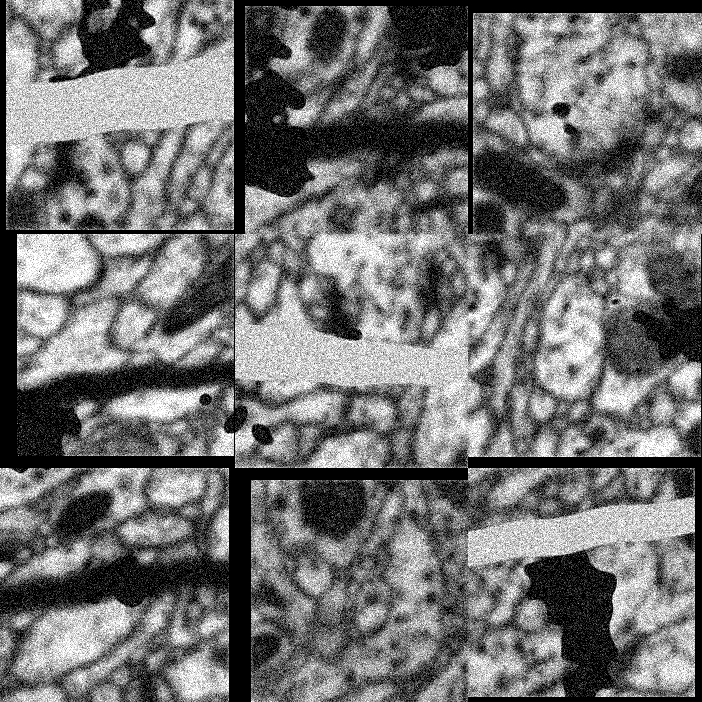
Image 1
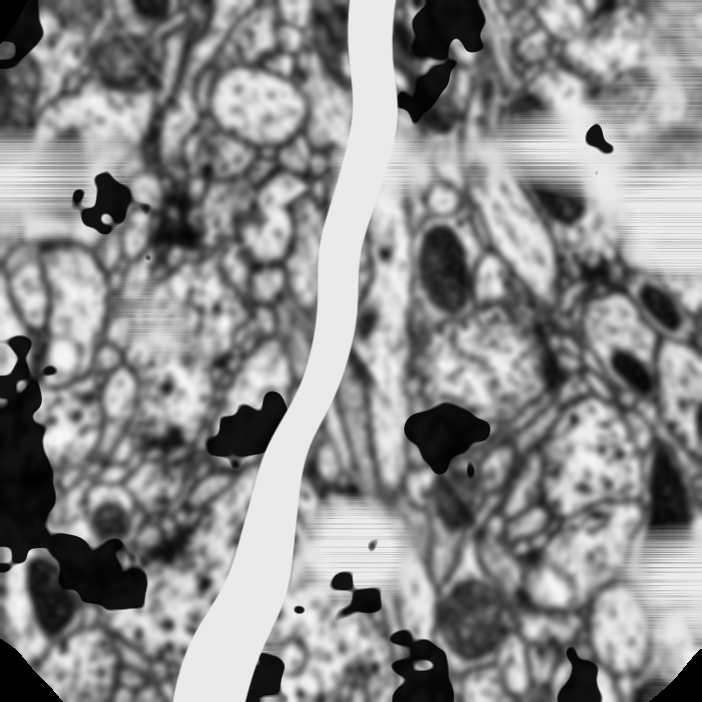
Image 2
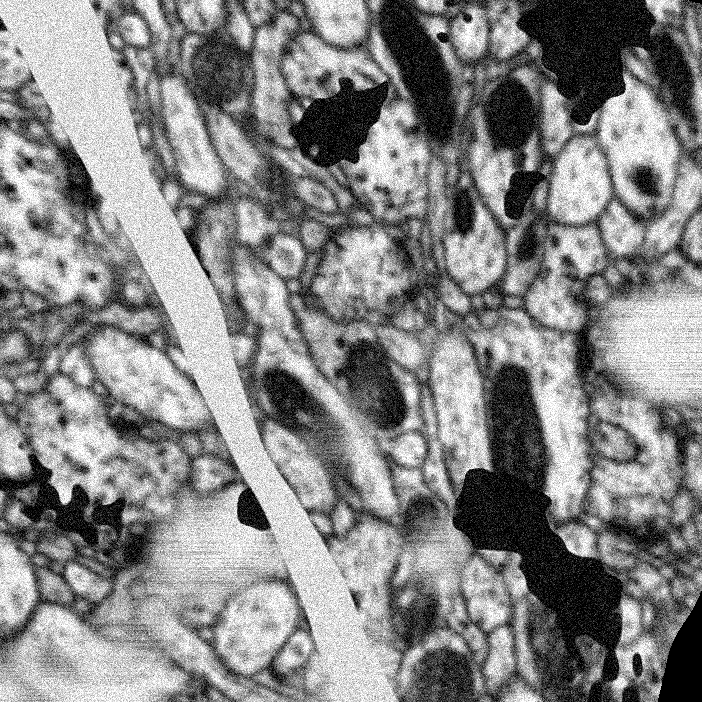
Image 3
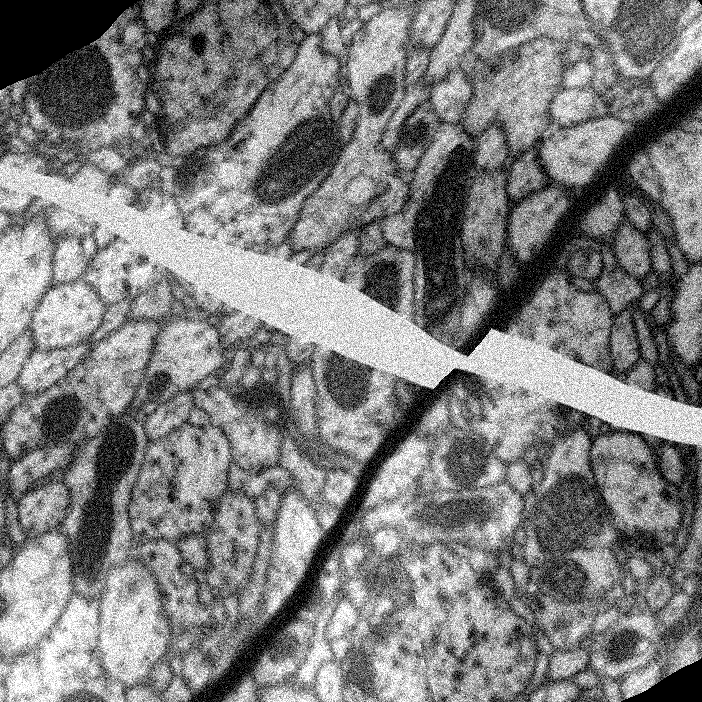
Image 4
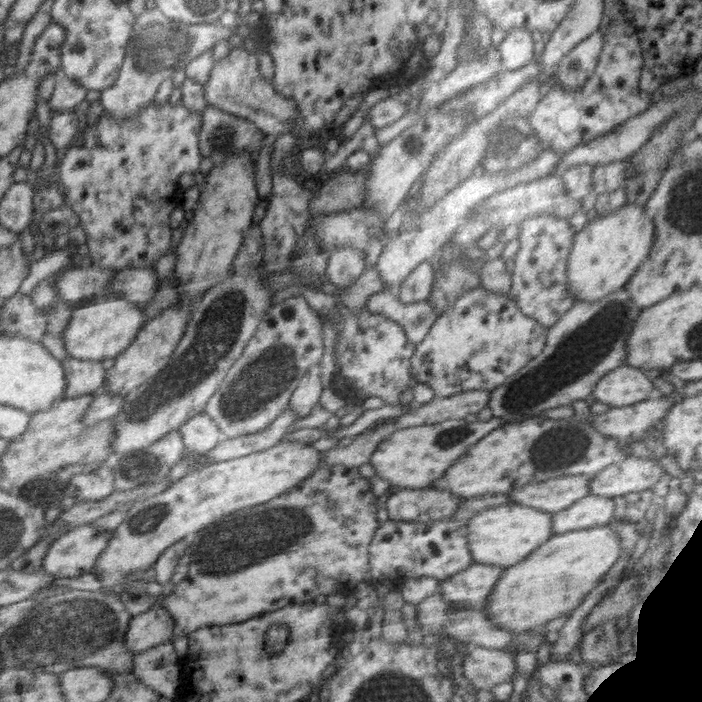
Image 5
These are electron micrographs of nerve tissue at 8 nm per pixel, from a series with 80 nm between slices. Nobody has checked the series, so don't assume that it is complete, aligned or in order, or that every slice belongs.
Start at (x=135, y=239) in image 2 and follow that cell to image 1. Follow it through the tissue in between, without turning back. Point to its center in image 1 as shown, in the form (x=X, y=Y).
(x=266, y=277)

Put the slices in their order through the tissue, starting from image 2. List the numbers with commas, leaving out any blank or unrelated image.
2, 3, 5, 4, 1

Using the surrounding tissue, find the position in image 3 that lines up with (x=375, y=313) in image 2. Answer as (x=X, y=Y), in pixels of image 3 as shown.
(x=292, y=388)

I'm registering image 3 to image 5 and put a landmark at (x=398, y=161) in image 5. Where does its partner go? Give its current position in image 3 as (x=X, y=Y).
(x=202, y=183)

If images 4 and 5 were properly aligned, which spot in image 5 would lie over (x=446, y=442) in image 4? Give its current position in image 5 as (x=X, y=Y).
(x=229, y=166)

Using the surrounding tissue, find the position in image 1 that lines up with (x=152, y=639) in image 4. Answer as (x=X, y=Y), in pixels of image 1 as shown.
(x=609, y=557)

